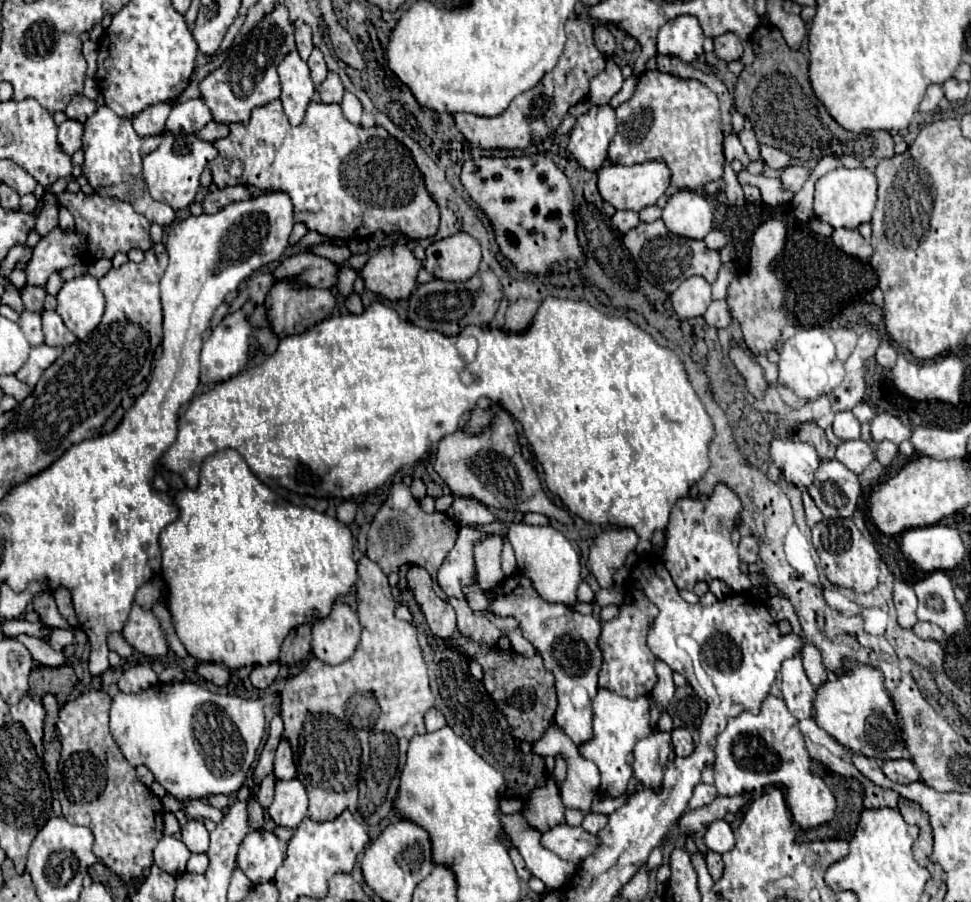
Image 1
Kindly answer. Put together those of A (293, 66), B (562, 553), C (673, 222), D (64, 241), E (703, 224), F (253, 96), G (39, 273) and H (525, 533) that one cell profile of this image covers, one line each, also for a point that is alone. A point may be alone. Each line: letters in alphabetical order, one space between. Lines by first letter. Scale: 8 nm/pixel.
A
B H
C E
D G
F

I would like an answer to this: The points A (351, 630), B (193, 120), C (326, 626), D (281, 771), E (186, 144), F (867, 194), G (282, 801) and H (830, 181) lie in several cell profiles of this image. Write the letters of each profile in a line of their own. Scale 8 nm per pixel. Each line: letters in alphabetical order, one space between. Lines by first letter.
A C
B
D
E
F H
G

